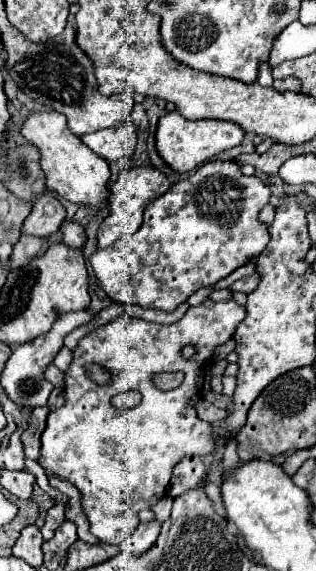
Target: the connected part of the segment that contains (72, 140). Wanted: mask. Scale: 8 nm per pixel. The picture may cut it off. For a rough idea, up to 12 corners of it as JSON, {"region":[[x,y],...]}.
{"region":[[33,111],[19,133],[39,149],[47,187],[87,205],[107,203],[111,177],[67,129],[65,115]]}

